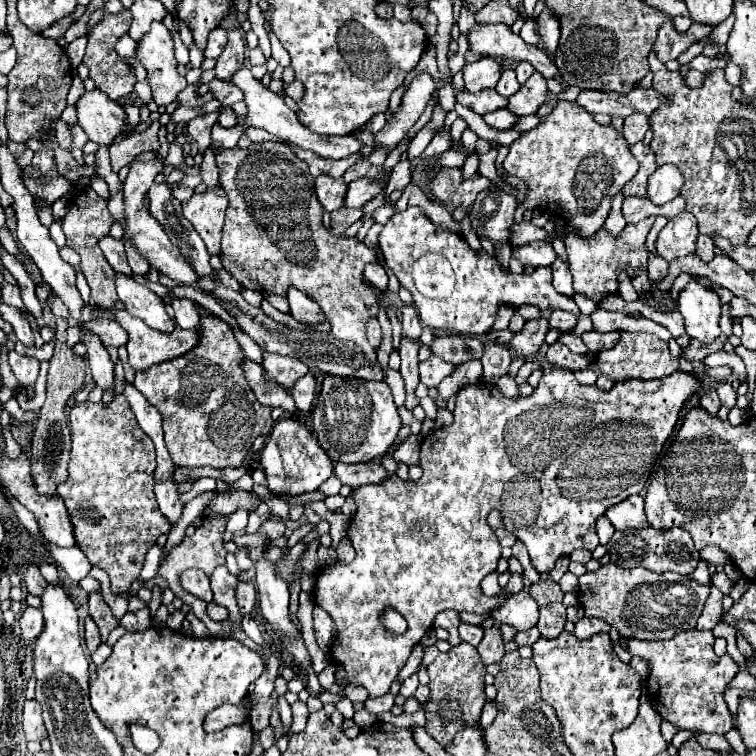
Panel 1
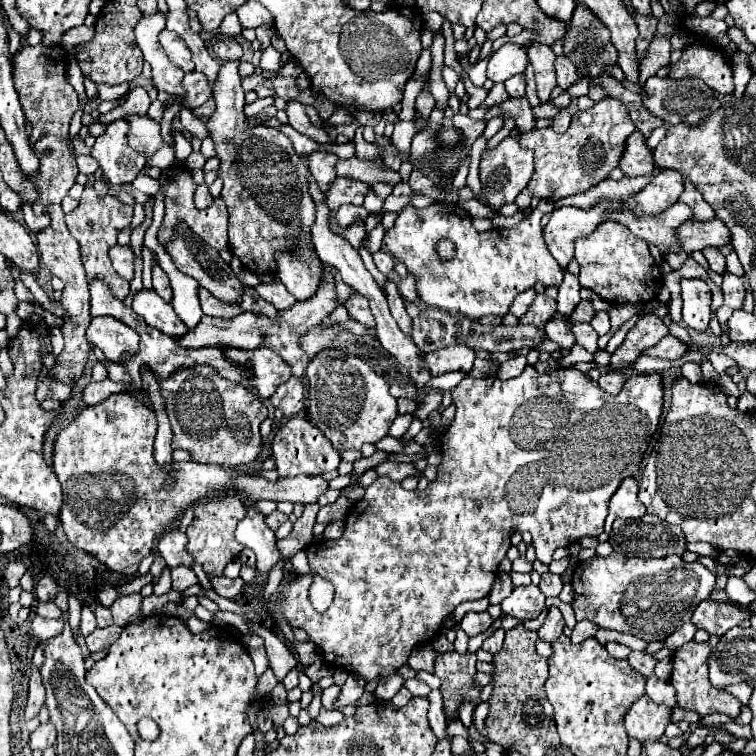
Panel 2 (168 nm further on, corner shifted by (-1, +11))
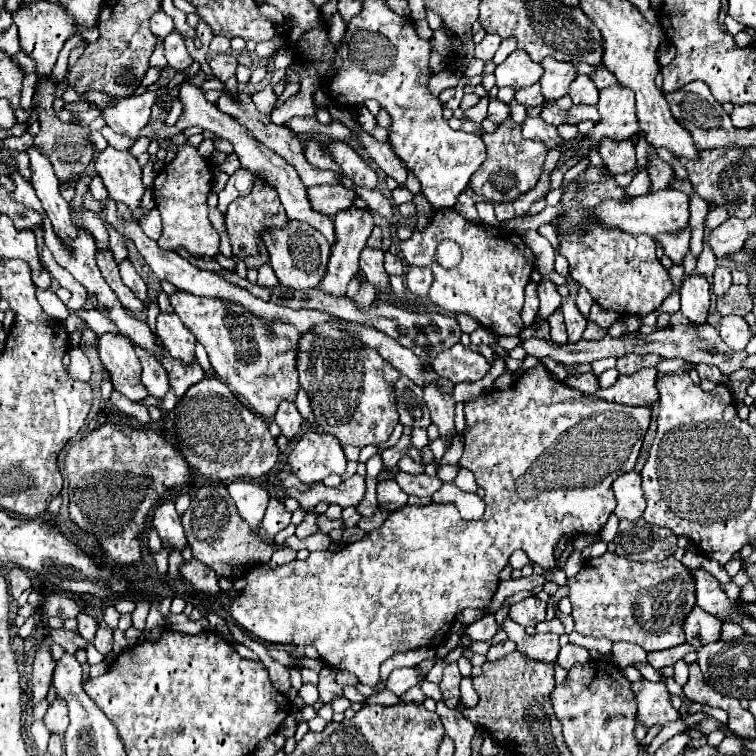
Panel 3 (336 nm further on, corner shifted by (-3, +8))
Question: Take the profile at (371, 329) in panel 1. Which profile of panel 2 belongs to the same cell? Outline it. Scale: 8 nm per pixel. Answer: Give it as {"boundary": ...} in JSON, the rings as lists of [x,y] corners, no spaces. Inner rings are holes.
{"boundary":[[[352,295],[348,301],[346,301],[346,309],[350,313],[352,319],[356,319],[358,323],[366,325],[366,327],[374,327],[374,317],[370,313],[370,307],[368,307],[368,301],[366,297],[362,295]]]}

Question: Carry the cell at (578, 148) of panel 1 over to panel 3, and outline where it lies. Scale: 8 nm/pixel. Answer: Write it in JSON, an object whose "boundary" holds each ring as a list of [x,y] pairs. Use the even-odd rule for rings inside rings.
{"boundary":[[[614,84],[600,90],[598,112],[602,116],[602,122],[598,122],[596,128],[592,128],[590,138],[584,140],[580,138],[578,146],[574,150],[568,150],[566,156],[558,162],[558,166],[576,154],[588,156],[588,152],[594,146],[598,148],[598,140],[602,140],[604,136],[612,140],[628,140],[640,130],[636,120],[636,108],[634,108],[634,92],[630,88],[624,88],[622,84]]]}

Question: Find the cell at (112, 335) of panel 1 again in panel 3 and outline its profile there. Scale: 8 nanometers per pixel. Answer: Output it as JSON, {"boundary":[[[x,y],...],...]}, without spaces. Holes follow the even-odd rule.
{"boundary":[[[102,334],[98,338],[98,352],[104,370],[110,374],[114,390],[132,402],[142,402],[148,392],[140,382],[140,360],[128,338],[122,334]]]}

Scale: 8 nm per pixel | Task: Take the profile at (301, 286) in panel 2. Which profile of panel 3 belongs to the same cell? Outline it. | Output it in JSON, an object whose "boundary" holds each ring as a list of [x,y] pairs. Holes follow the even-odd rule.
{"boundary":[[[288,220],[286,228],[268,228],[262,240],[268,248],[270,266],[274,268],[280,284],[294,290],[310,290],[320,284],[330,258],[330,246],[328,240],[324,240],[324,236],[320,236],[320,232],[316,232],[310,224],[304,224],[300,220]]]}

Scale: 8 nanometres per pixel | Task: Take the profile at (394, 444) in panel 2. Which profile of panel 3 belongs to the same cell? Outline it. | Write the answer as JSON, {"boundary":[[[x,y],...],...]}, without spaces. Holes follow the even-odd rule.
{"boundary":[[[379,454],[372,456],[366,462],[366,476],[377,478],[378,474],[383,470],[382,458]]]}

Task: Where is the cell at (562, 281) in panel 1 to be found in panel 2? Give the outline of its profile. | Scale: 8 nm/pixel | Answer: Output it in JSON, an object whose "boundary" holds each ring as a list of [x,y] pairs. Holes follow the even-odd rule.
{"boundary":[[[564,269],[564,281],[558,287],[558,299],[556,299],[560,315],[568,315],[574,309],[574,305],[580,301],[580,291],[582,291],[582,287],[580,287],[576,275],[572,275],[568,269]]]}

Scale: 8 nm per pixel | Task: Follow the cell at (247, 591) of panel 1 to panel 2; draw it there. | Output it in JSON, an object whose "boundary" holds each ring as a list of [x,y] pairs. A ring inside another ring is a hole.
{"boundary":[[[210,575],[210,581],[214,585],[214,591],[226,599],[234,599],[234,597],[242,595],[246,589],[246,583],[242,581],[242,577],[228,579],[228,577],[212,577]]]}

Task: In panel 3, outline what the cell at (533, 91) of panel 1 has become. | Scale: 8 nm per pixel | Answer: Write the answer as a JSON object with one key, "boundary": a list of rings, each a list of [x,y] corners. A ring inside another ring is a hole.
{"boundary":[[[544,58],[542,68],[544,68],[544,76],[540,78],[540,86],[542,86],[544,98],[554,102],[554,100],[566,96],[570,82],[576,80],[576,76],[578,76],[576,66],[568,64],[568,62]]]}

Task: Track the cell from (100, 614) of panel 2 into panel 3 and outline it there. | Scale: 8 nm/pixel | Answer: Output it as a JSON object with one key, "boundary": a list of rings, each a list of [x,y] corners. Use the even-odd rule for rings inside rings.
{"boundary":[[[100,624],[98,626],[98,632],[96,632],[96,638],[92,642],[96,646],[96,650],[106,658],[108,652],[112,650],[112,630],[106,628],[106,624]]]}

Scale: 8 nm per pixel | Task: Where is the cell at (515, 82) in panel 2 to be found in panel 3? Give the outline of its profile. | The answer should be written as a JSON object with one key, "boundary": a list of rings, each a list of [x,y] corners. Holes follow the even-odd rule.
{"boundary":[[[534,84],[532,88],[522,88],[516,92],[516,100],[526,106],[526,108],[534,108],[534,106],[542,106],[544,104],[544,96],[540,92],[540,84]]]}

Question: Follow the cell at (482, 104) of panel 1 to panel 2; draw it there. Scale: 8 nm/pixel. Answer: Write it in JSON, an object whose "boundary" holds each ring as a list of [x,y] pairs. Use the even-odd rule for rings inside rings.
{"boundary":[[[508,97],[506,101],[488,107],[486,111],[486,121],[496,117],[496,115],[504,115],[504,117],[512,117],[516,121],[516,127],[520,129],[520,133],[530,131],[534,127],[534,115],[530,111],[530,103],[526,97]]]}

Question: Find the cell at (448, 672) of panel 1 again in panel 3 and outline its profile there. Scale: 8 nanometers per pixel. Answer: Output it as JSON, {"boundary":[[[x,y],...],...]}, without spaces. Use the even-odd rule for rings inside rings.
{"boundary":[[[450,664],[444,670],[444,678],[440,682],[440,690],[444,696],[444,704],[448,708],[458,708],[460,704],[460,672],[458,672],[458,664]]]}

